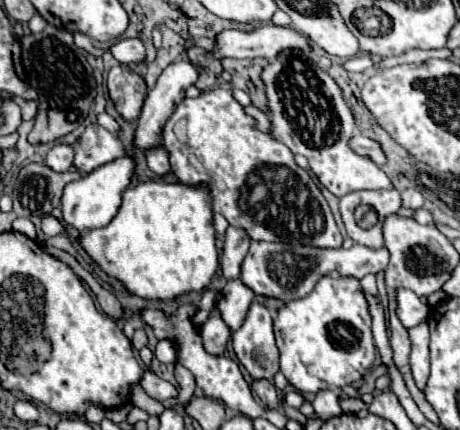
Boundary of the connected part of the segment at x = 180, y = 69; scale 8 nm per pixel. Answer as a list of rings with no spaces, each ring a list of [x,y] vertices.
[[[175,61],[171,63],[159,77],[157,85],[147,93],[139,121],[137,121],[137,129],[133,133],[133,141],[131,147],[139,149],[139,151],[147,151],[147,147],[159,147],[161,145],[161,131],[163,131],[163,123],[167,123],[167,119],[171,117],[171,113],[175,111],[175,107],[183,101],[185,89],[191,87],[197,81],[197,69],[193,63],[187,61]]]

